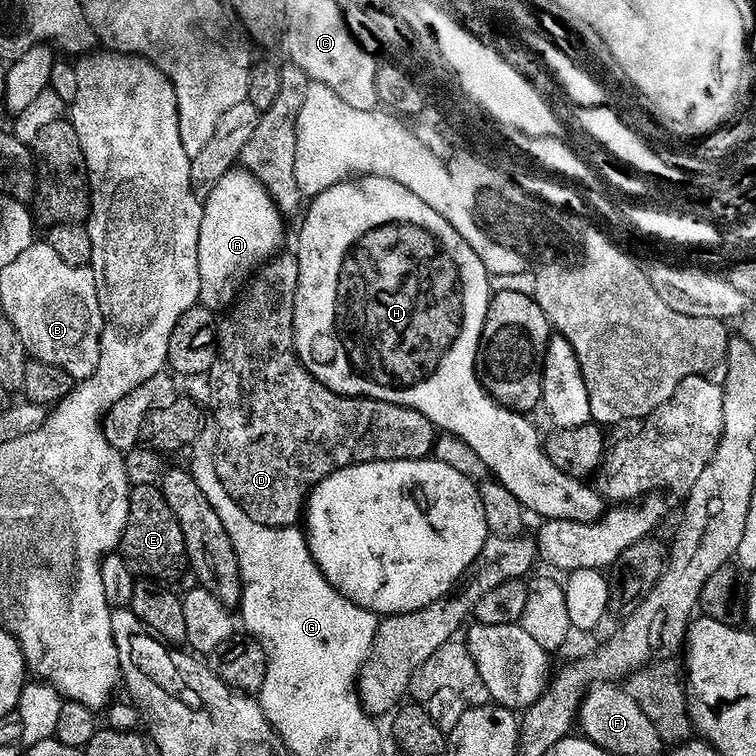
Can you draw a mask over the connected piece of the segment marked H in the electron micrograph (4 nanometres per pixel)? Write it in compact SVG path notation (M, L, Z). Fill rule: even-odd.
M364 176L352 178L347 182L341 182L330 190L326 190L320 196L315 197L311 204L302 230L300 232L300 277L298 278L298 290L296 291L296 355L304 369L311 372L314 379L325 384L331 392L338 392L342 396L355 396L366 400L381 400L397 404L403 408L418 410L441 432L449 436L456 436L466 442L468 446L480 458L489 473L501 484L510 490L518 498L518 502L524 505L529 513L532 512L544 520L569 520L570 522L582 522L583 524L595 524L604 520L606 516L605 497L596 491L591 483L576 480L573 476L562 474L554 462L544 453L542 436L536 433L536 428L531 424L527 415L512 411L511 408L502 408L489 396L486 389L480 385L480 379L476 376L476 356L480 352L480 339L482 330L486 326L486 314L493 298L492 282L486 266L478 254L438 214L438 210L430 210L418 194L406 190L398 182L381 176Z

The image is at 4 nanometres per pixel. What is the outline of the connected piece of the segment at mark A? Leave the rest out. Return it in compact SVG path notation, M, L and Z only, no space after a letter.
M247 170L226 173L203 205L200 304L220 314L231 309L257 271L283 249L285 217L268 187Z

